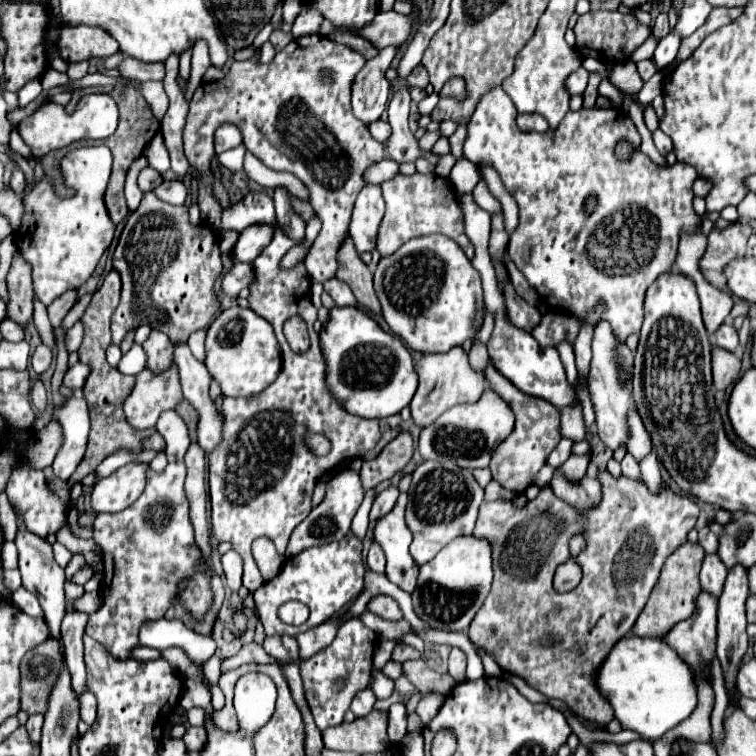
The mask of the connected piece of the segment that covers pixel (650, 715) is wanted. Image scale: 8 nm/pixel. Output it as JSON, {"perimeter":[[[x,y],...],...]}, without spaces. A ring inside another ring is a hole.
{"perimeter":[[[625,636],[607,654],[595,672],[595,686],[611,704],[615,718],[625,730],[637,732],[643,740],[655,742],[667,730],[689,718],[697,706],[695,678],[679,654],[663,646],[659,638]]]}

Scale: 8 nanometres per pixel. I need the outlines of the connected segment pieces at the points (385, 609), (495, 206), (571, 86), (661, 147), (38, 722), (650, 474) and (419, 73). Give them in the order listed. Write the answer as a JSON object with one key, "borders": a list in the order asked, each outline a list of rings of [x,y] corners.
{"borders":[[[[375,596],[369,606],[367,606],[369,612],[385,618],[385,620],[401,620],[403,614],[401,614],[401,608],[397,606],[397,602],[391,598],[391,596]]],[[[484,179],[479,180],[472,195],[475,202],[491,215],[503,212],[500,202],[490,193]]],[[[581,66],[579,70],[571,72],[567,78],[565,78],[565,90],[569,96],[575,96],[575,94],[583,94],[585,88],[587,88],[587,78],[589,78],[589,72]]],[[[661,130],[653,132],[653,140],[655,140],[657,150],[659,150],[663,156],[665,156],[665,154],[669,154],[669,152],[673,152],[673,142],[671,142],[671,138],[669,138],[667,134],[663,134]]],[[[41,714],[29,716],[29,722],[25,724],[25,728],[27,728],[29,740],[31,740],[33,746],[39,746],[39,742],[41,742],[41,726],[43,726],[43,716]]],[[[651,450],[641,462],[641,478],[647,482],[649,488],[657,490],[663,486],[663,480],[661,480],[661,474],[659,474],[659,462],[657,462],[657,456],[655,456],[655,450]]],[[[417,66],[417,70],[413,70],[413,74],[409,76],[409,84],[425,90],[427,84],[429,84],[429,80],[427,80],[427,70],[425,70],[423,66]]]]}

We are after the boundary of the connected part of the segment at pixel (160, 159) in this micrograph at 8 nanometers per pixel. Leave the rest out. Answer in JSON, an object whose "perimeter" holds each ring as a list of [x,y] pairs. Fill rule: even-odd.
{"perimeter":[[[157,134],[145,148],[143,156],[149,160],[149,166],[153,166],[157,172],[165,174],[169,170],[169,152],[165,148],[165,142],[163,142],[163,136]]]}

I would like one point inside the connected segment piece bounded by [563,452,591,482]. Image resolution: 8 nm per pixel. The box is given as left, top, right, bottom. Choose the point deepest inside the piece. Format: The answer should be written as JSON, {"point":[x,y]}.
{"point":[576,465]}

